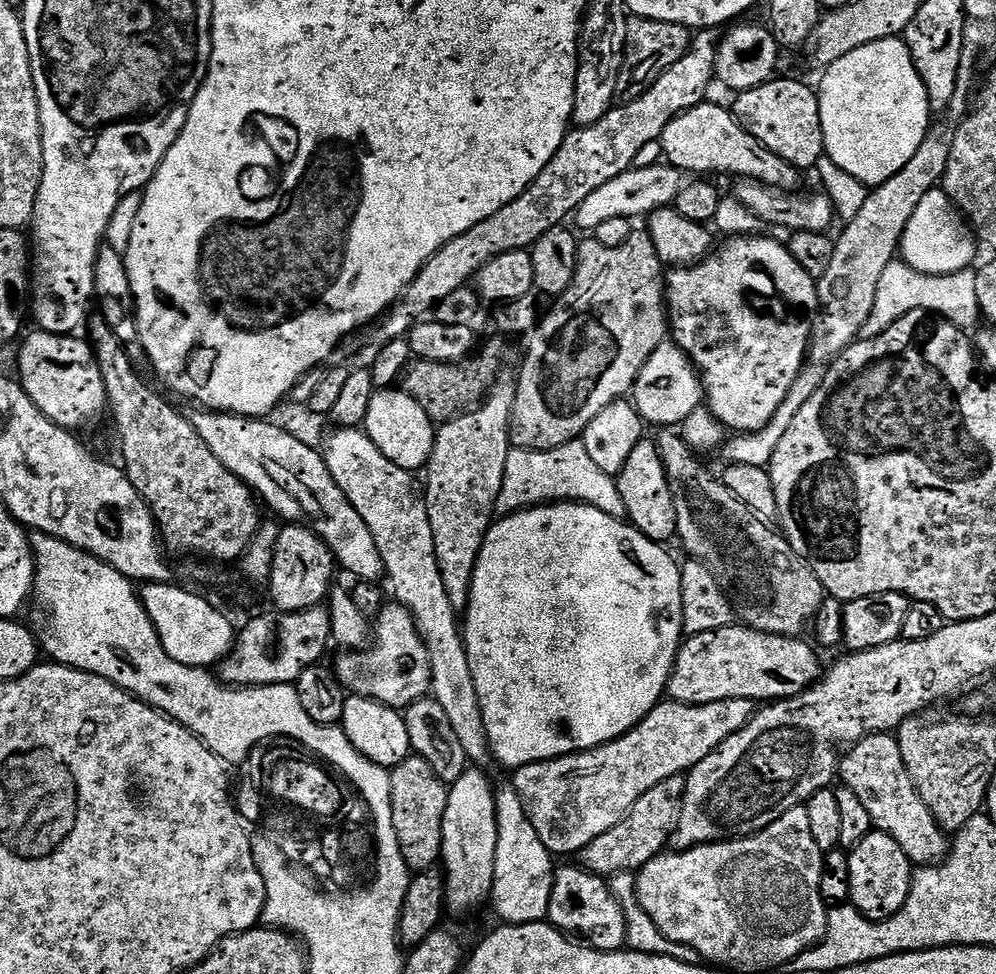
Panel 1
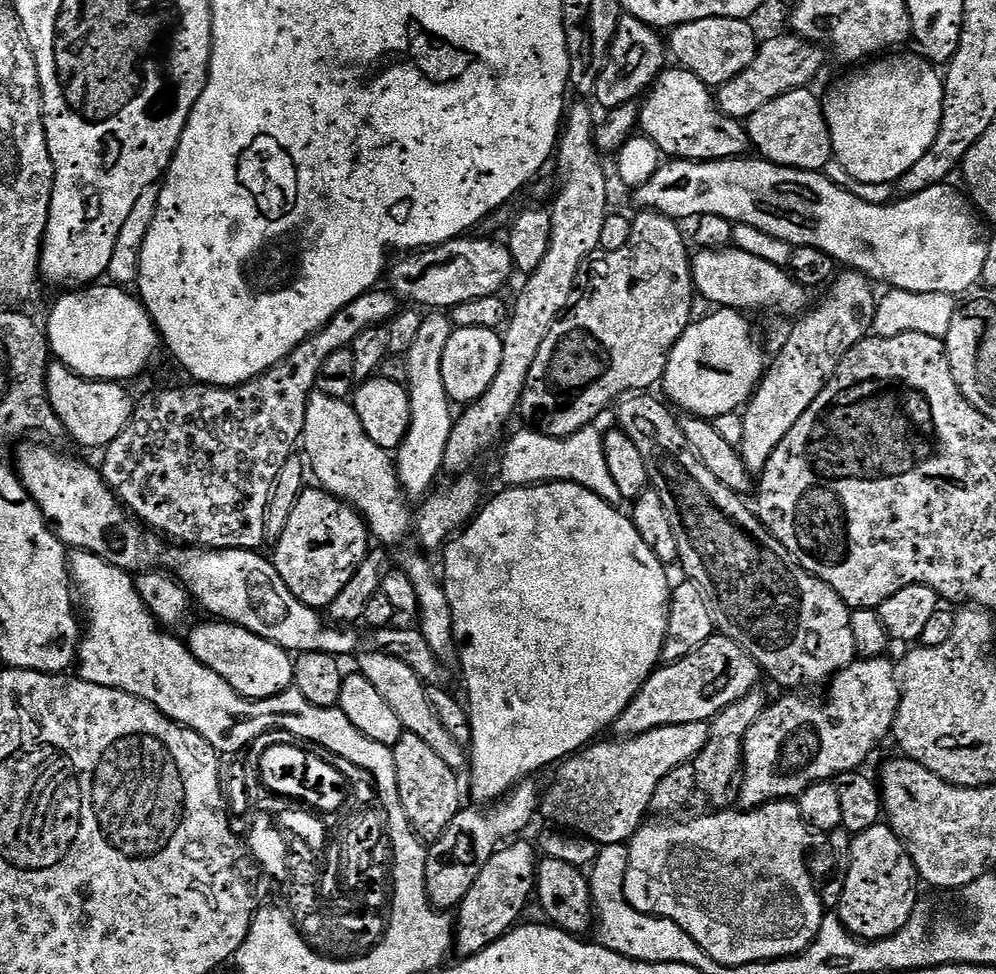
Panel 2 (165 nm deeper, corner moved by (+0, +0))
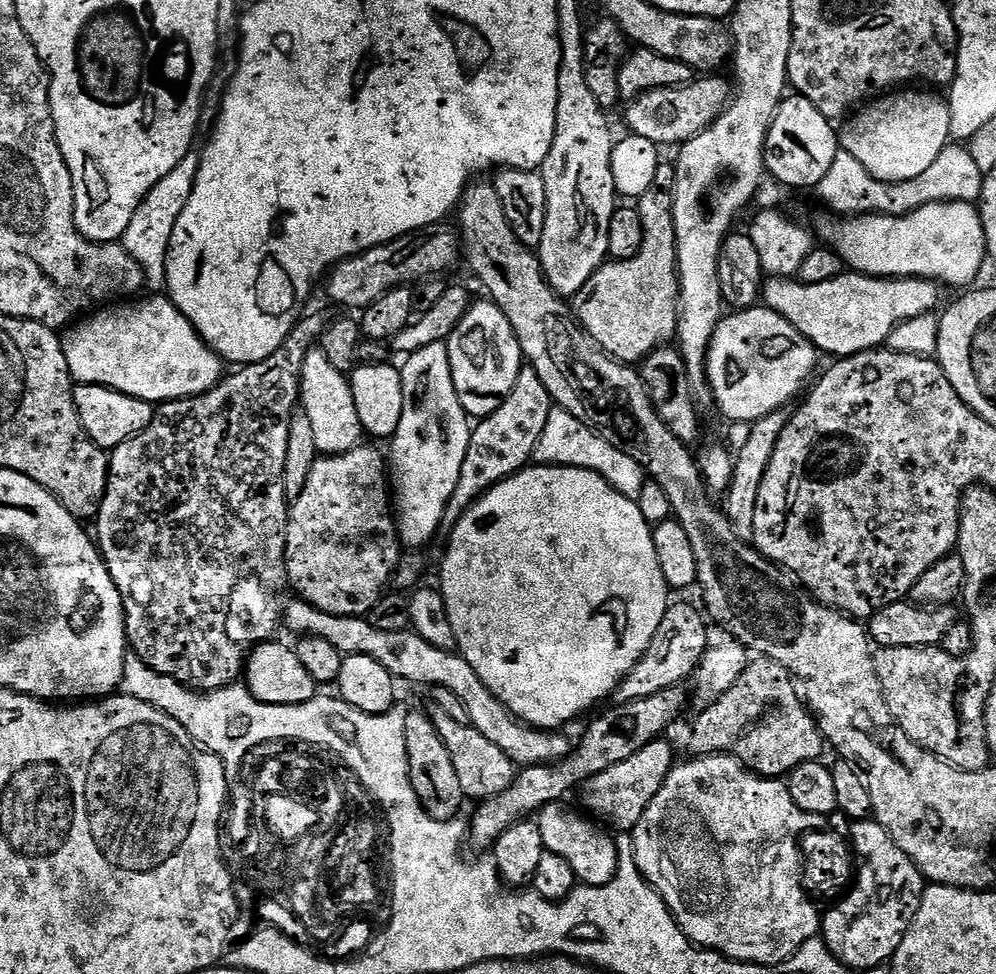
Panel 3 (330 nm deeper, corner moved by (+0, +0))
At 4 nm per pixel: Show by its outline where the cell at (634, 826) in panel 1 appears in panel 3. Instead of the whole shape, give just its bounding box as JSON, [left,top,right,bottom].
[692,658,826,778]

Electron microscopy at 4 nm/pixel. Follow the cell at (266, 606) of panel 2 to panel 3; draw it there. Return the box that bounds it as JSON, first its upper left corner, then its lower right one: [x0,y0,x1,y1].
[282,598,573,768]

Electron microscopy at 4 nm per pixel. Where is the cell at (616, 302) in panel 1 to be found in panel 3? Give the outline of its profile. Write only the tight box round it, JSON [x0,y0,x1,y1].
[574,162,680,365]

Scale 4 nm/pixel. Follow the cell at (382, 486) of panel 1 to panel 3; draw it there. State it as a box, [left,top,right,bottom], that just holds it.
[300,350,366,456]

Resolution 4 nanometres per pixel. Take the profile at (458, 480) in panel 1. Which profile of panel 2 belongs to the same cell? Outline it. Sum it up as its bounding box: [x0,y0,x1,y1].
[444,103,610,474]

